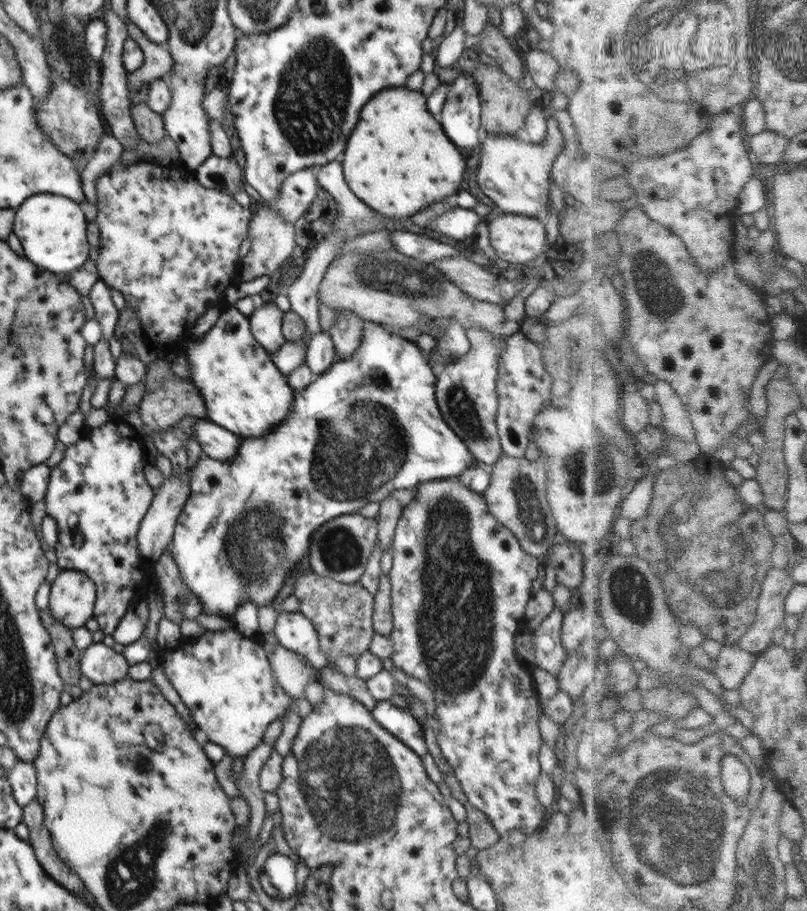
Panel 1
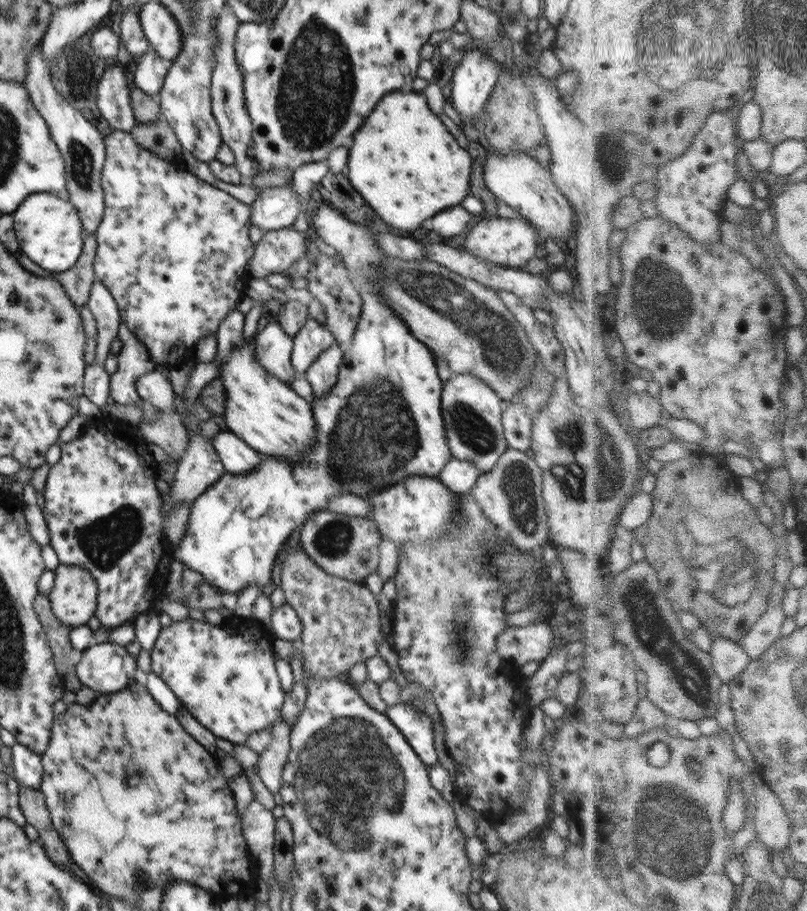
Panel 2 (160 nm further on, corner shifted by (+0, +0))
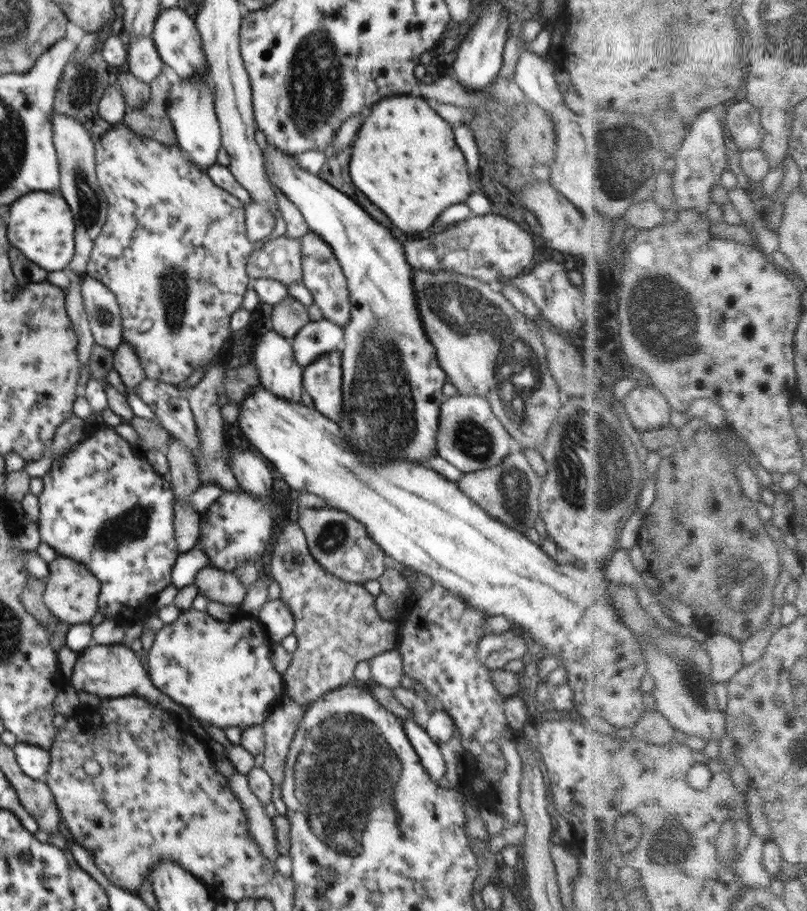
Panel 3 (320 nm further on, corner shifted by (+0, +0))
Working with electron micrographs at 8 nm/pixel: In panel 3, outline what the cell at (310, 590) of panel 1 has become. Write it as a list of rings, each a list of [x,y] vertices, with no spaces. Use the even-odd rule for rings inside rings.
[[[298,522],[289,523],[280,532],[276,545],[270,548],[270,572],[281,588],[281,599],[294,616],[293,635],[297,638],[291,663],[283,674],[286,694],[298,704],[311,704],[331,690],[353,682],[355,666],[377,654],[396,649],[399,638],[398,622],[383,620],[376,609],[376,597],[363,584],[349,583],[329,573],[310,554],[304,531]]]

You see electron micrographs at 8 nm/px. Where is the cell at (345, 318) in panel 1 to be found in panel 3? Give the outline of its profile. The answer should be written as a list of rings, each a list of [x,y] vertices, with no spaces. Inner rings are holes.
[[[309,231],[299,240],[303,254],[301,269],[303,270],[302,281],[313,296],[322,311],[323,320],[338,323],[342,328],[350,318],[350,292],[343,270],[338,264],[333,250],[315,232]]]

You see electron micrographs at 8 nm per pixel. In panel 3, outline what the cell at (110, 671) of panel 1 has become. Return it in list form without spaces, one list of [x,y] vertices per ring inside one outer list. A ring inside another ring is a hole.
[[[93,643],[92,646],[84,649],[76,661],[71,676],[67,678],[65,686],[71,686],[76,691],[84,690],[88,694],[96,694],[102,699],[140,695],[166,709],[175,720],[190,722],[193,717],[186,707],[175,703],[167,694],[153,685],[144,665],[140,663],[139,655],[124,644],[98,645]]]

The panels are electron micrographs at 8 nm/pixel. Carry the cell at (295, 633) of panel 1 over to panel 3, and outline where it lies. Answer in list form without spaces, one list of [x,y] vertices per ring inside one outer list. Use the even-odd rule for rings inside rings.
[[[281,598],[266,601],[255,615],[269,632],[269,640],[272,644],[280,643],[283,638],[293,634],[294,616]]]

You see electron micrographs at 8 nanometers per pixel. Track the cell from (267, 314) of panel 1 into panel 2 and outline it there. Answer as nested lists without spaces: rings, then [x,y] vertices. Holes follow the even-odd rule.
[[[277,321],[268,323],[263,330],[256,333],[253,340],[258,363],[276,377],[276,379],[291,385],[298,376],[290,364],[293,350],[292,337],[286,335]]]

